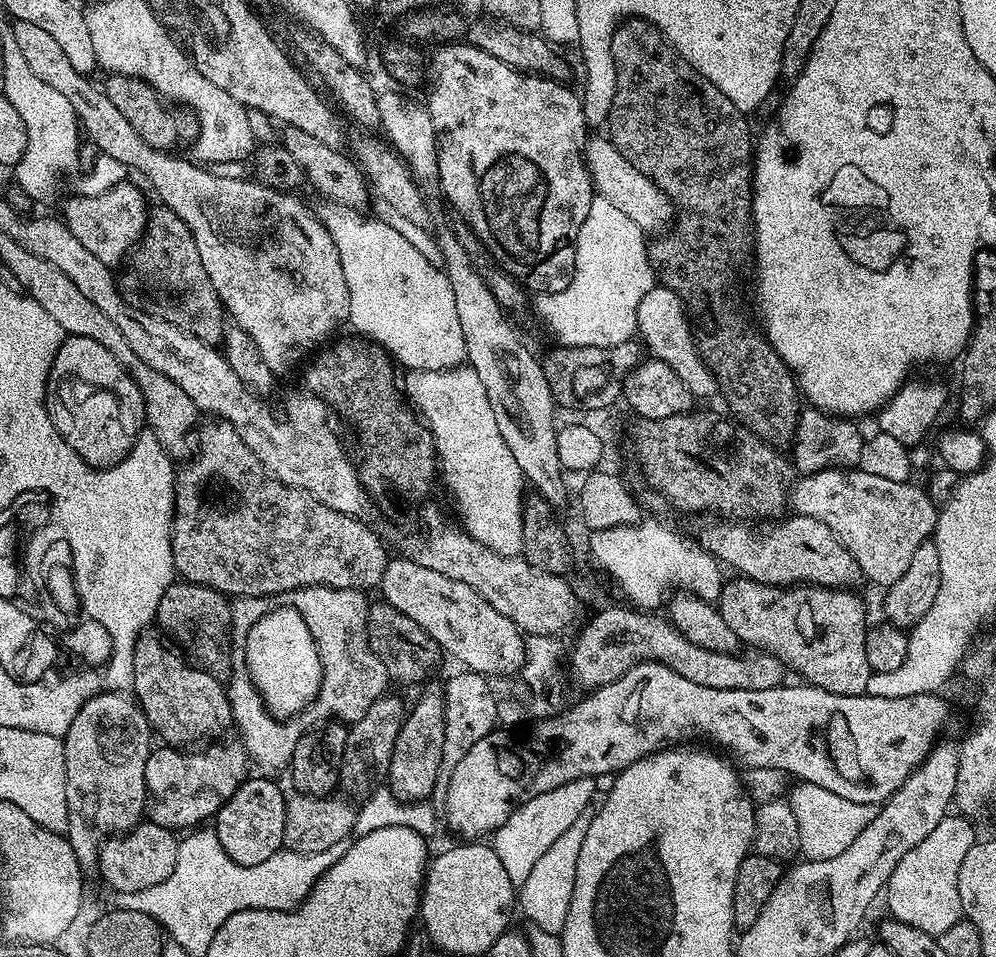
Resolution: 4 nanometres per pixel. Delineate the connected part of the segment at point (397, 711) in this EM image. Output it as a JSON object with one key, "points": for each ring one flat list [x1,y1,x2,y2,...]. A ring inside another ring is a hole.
{"points":[[385,694,362,714,362,718,351,721,346,738,346,750,342,754,339,787,345,788,354,795,363,797,369,790,383,785,388,778,392,747,398,738,398,730,402,730,402,722,406,715,406,704,393,694]]}

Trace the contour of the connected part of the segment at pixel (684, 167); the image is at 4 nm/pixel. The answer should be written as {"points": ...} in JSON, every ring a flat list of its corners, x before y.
{"points":[[629,18,619,24,617,24,614,30,614,38,612,39,612,49,614,50,614,62,616,63,616,93,614,94,614,106,610,106,610,114,608,115,608,122,606,125,606,135,609,140,612,141,612,145,622,154,622,158,626,158,626,162,630,162,630,166,634,166,634,170,638,170,642,174,646,174,646,178,650,178,655,182,659,188,661,188,669,198,672,199,672,207,674,209,674,223,671,225,670,230,672,232,665,231,663,234,665,236,660,236,655,241,654,239,649,243,648,246,648,261,652,267,652,271,656,274,656,279,661,285,670,290,680,293,685,305,686,311,690,317,690,323,694,329,694,335,696,338,696,348,700,351,700,357,706,362,706,366,710,371,712,371,712,377,716,380,716,387,718,389,719,395,722,397,724,395,724,400,728,403,728,408,733,412,731,415,735,417,739,423,743,424,745,428,750,429,756,437,760,440,766,441,766,443,771,444,773,448,777,450,784,450,793,443,796,438,796,427,798,426,800,411,802,409,802,396,798,391,796,386,796,378,793,376,792,372,786,366,786,362,782,362,780,355,772,348,772,343,768,341,767,336,764,335,763,331,755,323,754,325,748,321,748,316,744,312,739,312,740,308,740,288,736,283,740,280,740,275,744,272,744,267,751,265,754,260,754,249,756,247,756,234,752,226,752,174,754,171,754,132,752,136,752,128,748,125,749,117,738,110,738,106,734,106,734,102,730,102,730,98,726,98,726,94,722,94,722,90,718,90,718,86,714,86,714,82,707,80,702,73,697,70,695,66,691,64,690,61,685,60,681,53,677,52,671,44,668,43,667,38,651,24,650,21,637,18]]}

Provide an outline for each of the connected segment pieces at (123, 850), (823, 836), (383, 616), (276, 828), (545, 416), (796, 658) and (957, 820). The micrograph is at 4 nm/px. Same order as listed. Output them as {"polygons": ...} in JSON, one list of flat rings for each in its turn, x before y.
{"polygons":[[[141,822,129,832,109,836,100,847,98,872,104,875,105,882,116,894,158,886,158,882,170,878,170,872,174,870,174,862,178,858,178,840,172,836,175,836,173,829,151,822]],[[803,782,795,785,797,788,786,796,788,804,794,810,794,818,798,818,798,838,800,839,801,853,809,860,825,860,838,858,862,830,876,816,878,811,875,804,850,802,850,798,841,798,825,790,823,786,814,786]],[[372,602,368,605,368,645,374,654,386,666,389,677,400,684,420,684,428,680,440,668,440,656,442,650,414,618,406,618,402,610,383,602]],[[264,774,256,775,260,776,253,775,245,779,244,783,238,786,238,790,234,790,234,794,230,794,228,801,216,811,214,817,214,831,218,842,222,842,222,850,226,850,226,854,230,854,230,858,234,858,234,862,242,866,258,866,258,862,266,862,266,858,285,847,286,794,275,779]],[[450,227,435,233,444,259,442,271,448,277,450,290,454,290,454,306,458,310,458,322,462,325,462,338,468,351,466,360,482,378,486,386,486,398,494,409,494,419,506,446,514,454,514,462,522,470,525,481,556,510,562,509,568,500,568,484,564,481,566,469,559,462,558,405,552,399,552,391,546,382,543,363,520,341,514,325,508,321,509,313,490,294,490,286,480,277,472,264,470,254]],[[732,579,720,591,718,607,741,645,777,656,785,669,793,668,801,681,815,688,843,696,862,696,869,691,873,670,866,662,866,634,870,620,864,617,864,604,855,591]],[[960,814,944,816,942,822,938,826,934,826,934,830,930,830,930,834,926,834,926,838,922,838,922,842,918,842,918,846,914,846,914,850,907,852,902,858,902,862,898,862,898,866,894,866,894,874,890,874,886,885,888,908,892,911,889,912,891,919,906,922,906,926,914,926,937,938,942,934,942,930,950,930,950,926,954,926,954,922,962,919,958,892,958,870,961,869,962,858,978,841,978,834,972,829,972,824,971,819]]]}

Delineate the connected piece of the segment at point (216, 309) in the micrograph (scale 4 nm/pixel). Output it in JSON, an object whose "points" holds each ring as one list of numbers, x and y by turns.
{"points":[[156,206,149,211,148,225,127,264,128,269,118,276,120,295,125,300,141,304,149,317,178,326,202,342,216,346,223,341,225,306,214,290,214,282,210,282,210,274,206,274,206,266,202,266,192,231,174,210]]}

